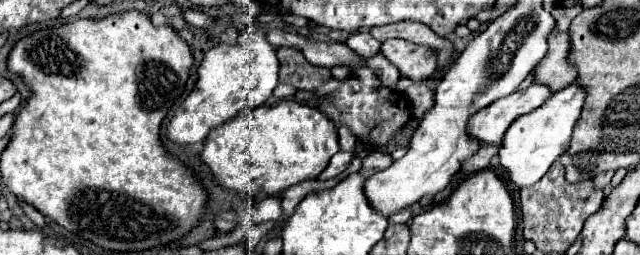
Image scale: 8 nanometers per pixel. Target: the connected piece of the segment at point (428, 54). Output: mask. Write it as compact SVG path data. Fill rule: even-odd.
M386 40L382 42L382 54L400 70L402 76L410 78L414 84L428 82L438 70L436 50L430 46L410 44L408 40Z

